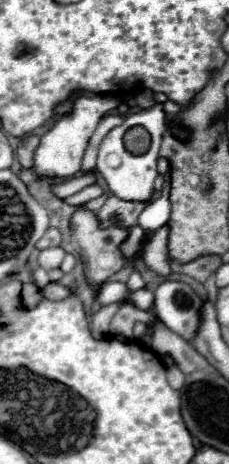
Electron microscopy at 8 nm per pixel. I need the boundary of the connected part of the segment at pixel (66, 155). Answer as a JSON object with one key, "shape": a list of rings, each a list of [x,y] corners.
{"shape":[[[80,96],[74,102],[74,110],[72,114],[60,118],[54,128],[50,132],[46,132],[40,140],[40,146],[34,152],[34,174],[38,178],[72,178],[76,172],[80,172],[80,162],[84,156],[84,150],[88,146],[88,138],[92,136],[92,132],[96,130],[98,122],[102,120],[102,116],[106,112],[110,112],[112,108],[118,106],[118,98],[116,96],[94,96],[94,98],[86,98]]]}

